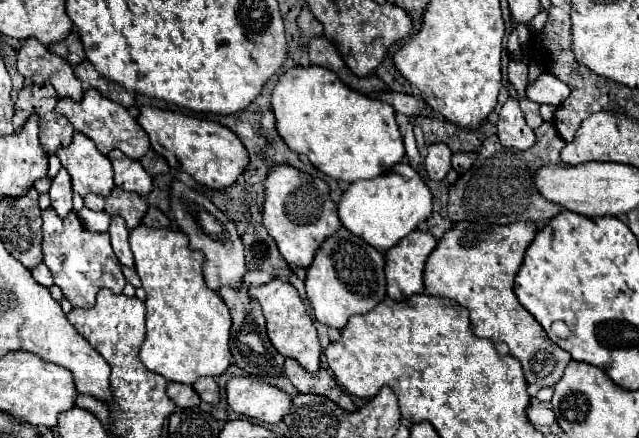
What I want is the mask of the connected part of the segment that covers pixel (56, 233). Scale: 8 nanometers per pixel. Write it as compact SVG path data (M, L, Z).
M54 208L42 210L42 220L44 220L42 224L44 264L50 268L54 284L60 286L60 290L72 302L72 306L92 308L100 288L110 288L116 294L122 292L126 278L120 270L118 258L112 252L108 232L90 232L80 224L74 212L70 212L66 218L60 218Z

